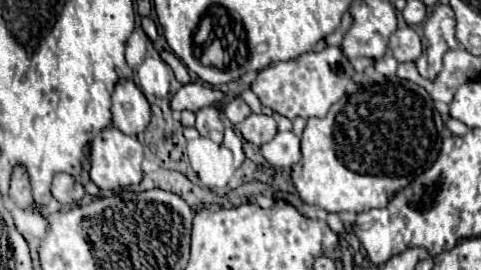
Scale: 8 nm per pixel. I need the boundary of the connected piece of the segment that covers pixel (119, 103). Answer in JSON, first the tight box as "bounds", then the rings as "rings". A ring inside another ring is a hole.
{"bounds":[113,79,149,135],"rings":[[[119,79],[113,91],[113,125],[125,135],[137,135],[149,125],[149,103],[133,79]]]}

